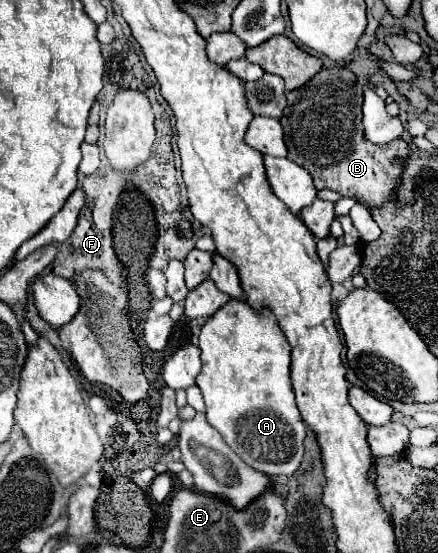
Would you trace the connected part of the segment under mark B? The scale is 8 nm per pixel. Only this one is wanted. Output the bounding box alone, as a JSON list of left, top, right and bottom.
[281,68,409,208]

